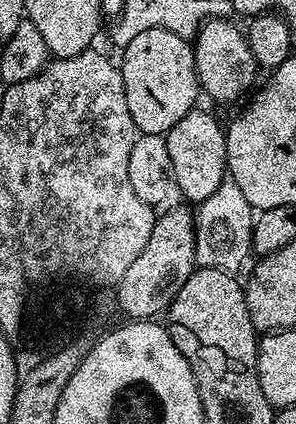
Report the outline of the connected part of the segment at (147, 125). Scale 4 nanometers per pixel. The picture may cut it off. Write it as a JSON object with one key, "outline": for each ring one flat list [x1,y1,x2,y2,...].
{"outline":[[144,27,142,30,136,31,135,37,126,44,122,49,123,60,121,59,121,71,123,74,123,81,125,82,125,98,129,102,129,114,133,118,136,129,144,136,161,136,166,137,169,130,173,130,173,126,177,126,177,122,181,122,181,118,185,118,185,114,189,114,191,109,196,107,198,96,201,96,201,89,199,87,199,79,195,73,195,50,188,41,182,40,177,34,173,34,164,28,148,28]]}

